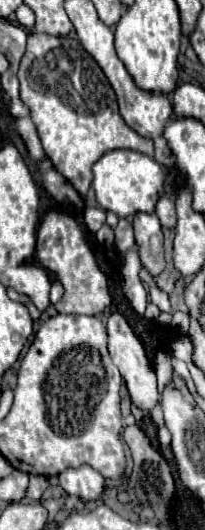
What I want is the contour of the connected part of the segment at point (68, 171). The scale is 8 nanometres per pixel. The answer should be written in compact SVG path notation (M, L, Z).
M31 32L17 78L19 98L29 108L47 156L53 166L67 176L81 198L85 198L91 187L93 164L105 152L113 148L131 148L153 156L153 140L139 136L125 124L109 80L77 38L55 38Z

